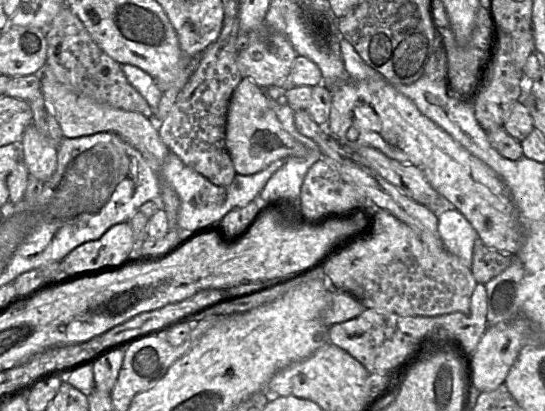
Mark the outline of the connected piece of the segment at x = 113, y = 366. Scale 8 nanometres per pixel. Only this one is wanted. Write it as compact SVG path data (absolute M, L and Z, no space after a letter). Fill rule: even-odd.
M125 342L106 351L93 364L94 389L99 392L111 393L118 373L122 366L125 348L132 342Z

